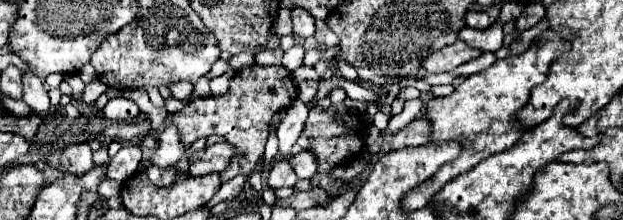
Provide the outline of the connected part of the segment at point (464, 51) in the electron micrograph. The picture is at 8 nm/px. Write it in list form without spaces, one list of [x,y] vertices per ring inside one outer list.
[[[455,41],[453,45],[447,45],[439,53],[433,53],[431,57],[427,57],[427,61],[423,63],[423,67],[429,73],[453,71],[453,67],[459,67],[459,65],[471,61],[471,59],[481,57],[481,55],[483,55],[481,49],[469,47],[465,41]]]

